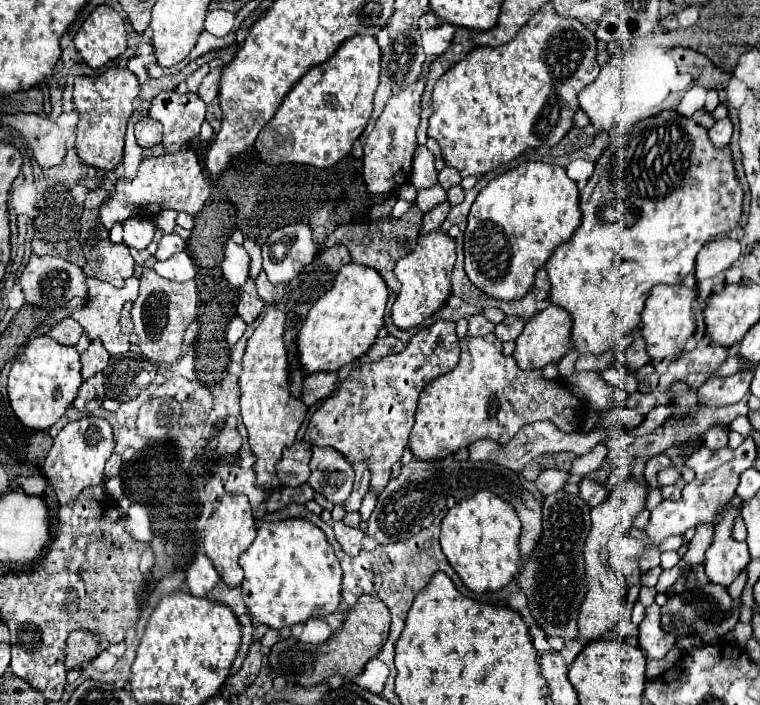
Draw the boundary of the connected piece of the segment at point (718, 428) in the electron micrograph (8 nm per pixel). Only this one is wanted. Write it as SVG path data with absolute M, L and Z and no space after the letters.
M713 424L705 434L703 434L705 446L707 448L723 448L727 446L727 430L725 424Z

